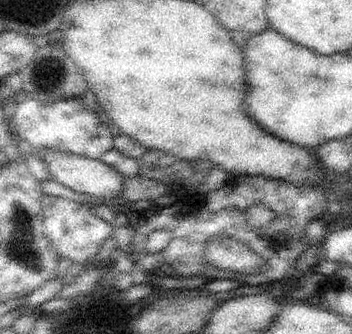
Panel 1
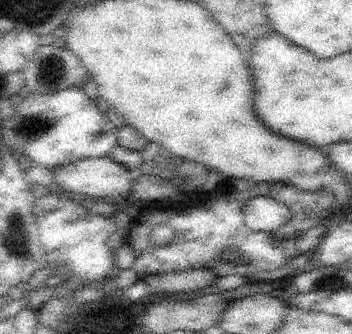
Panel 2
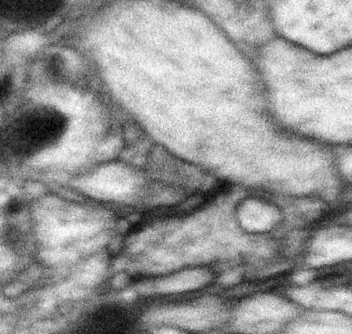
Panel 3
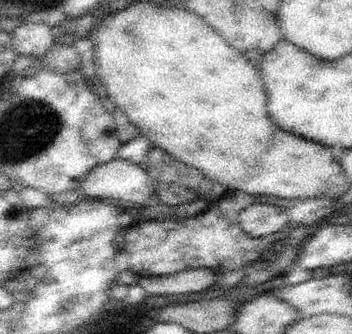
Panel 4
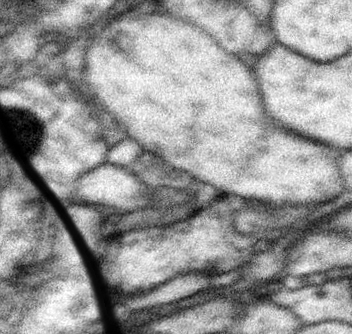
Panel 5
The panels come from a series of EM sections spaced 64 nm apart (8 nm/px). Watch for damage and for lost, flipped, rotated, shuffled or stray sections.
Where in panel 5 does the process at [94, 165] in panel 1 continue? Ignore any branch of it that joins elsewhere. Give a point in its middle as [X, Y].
[110, 185]

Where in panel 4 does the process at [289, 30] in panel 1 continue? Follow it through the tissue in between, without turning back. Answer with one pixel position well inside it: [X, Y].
[335, 7]

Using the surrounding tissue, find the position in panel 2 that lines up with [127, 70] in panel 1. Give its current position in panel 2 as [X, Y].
[127, 66]

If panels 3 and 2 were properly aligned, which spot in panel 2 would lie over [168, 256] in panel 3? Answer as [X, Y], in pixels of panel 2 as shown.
[171, 254]

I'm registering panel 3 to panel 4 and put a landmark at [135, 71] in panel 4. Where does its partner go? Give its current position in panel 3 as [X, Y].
[140, 69]

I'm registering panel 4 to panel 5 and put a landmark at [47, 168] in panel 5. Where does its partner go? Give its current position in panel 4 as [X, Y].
[60, 163]

